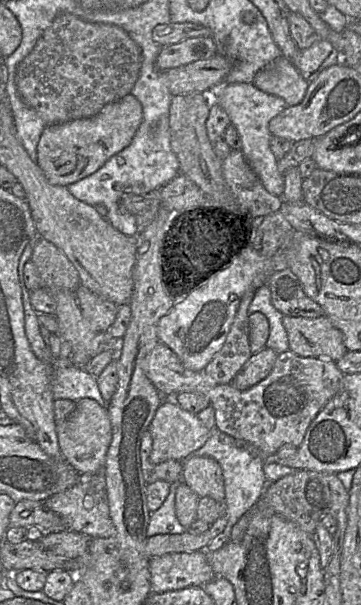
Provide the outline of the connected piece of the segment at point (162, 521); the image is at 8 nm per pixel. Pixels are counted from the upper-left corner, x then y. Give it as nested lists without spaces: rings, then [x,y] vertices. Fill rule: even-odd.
[[[182,481],[170,484],[169,494],[161,507],[151,512],[146,532],[148,538],[157,534],[181,534],[185,532],[185,527],[180,524],[175,513],[175,495],[180,482]]]

